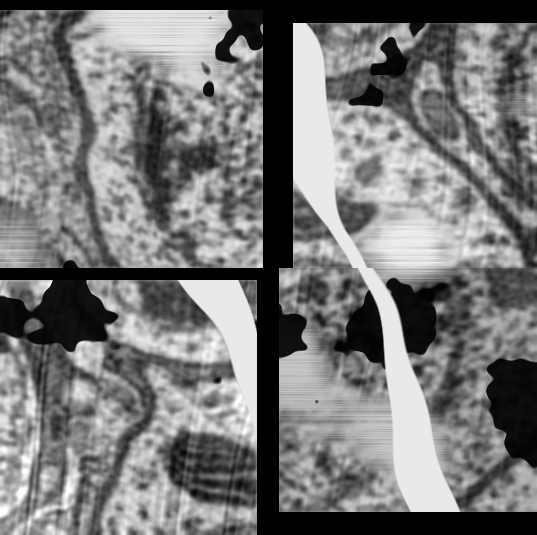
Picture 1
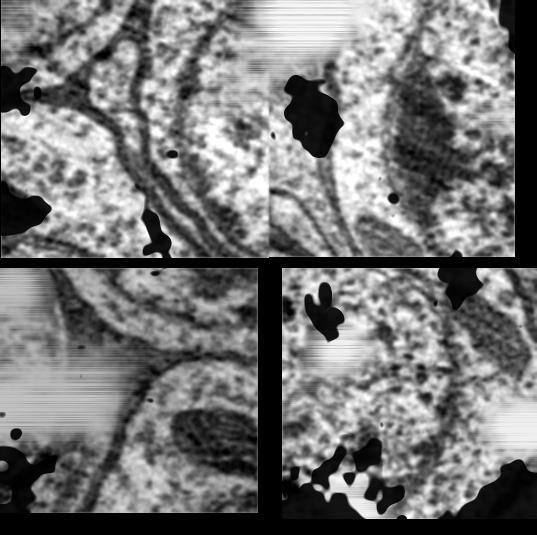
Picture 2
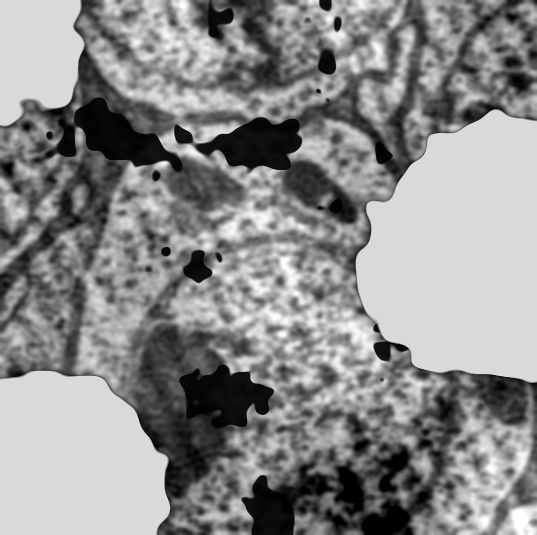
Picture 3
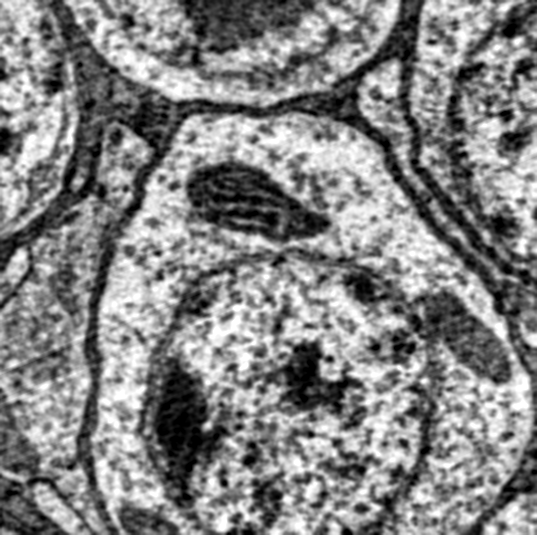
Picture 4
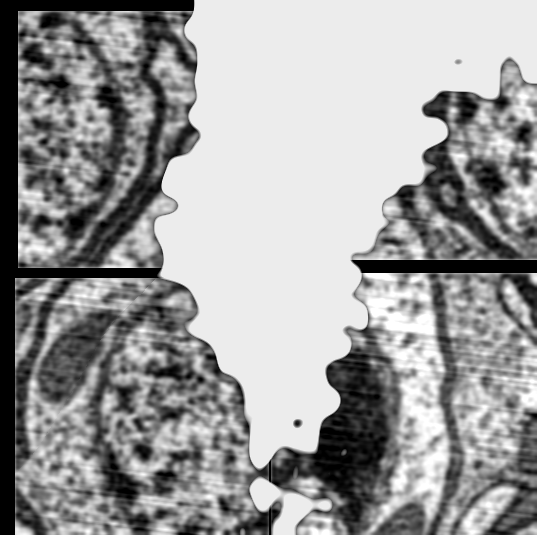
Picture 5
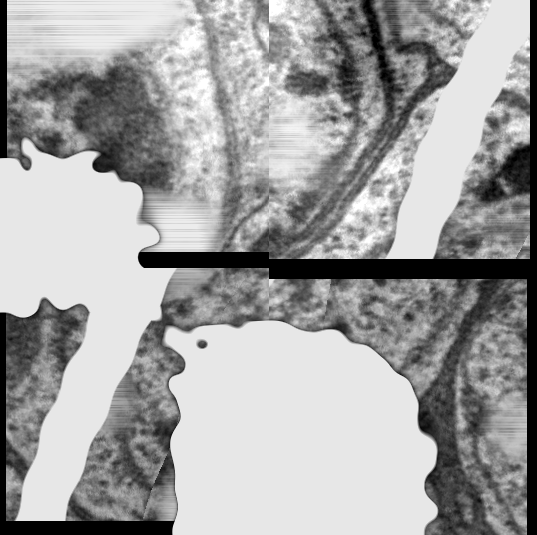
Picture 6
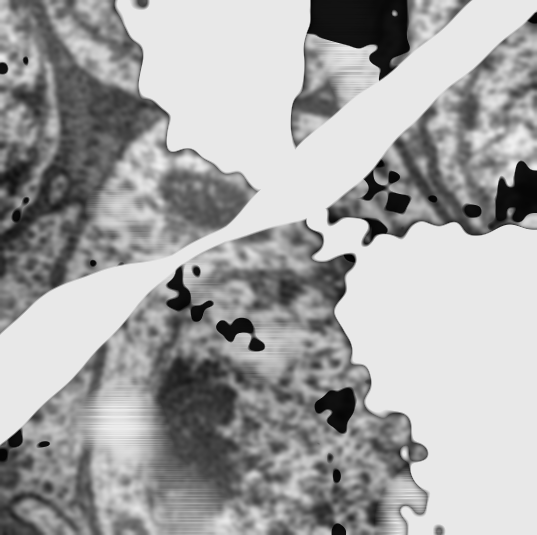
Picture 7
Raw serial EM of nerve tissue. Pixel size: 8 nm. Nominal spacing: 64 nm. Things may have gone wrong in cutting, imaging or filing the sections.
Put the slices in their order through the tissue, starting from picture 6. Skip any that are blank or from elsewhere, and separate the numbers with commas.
6, 3, 7, 5, 2, 4, 1

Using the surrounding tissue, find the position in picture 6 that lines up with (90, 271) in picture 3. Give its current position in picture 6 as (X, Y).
(195, 12)

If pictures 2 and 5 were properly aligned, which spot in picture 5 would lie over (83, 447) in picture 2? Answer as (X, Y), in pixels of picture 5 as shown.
(434, 206)

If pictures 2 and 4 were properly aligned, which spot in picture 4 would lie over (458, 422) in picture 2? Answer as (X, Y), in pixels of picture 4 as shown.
(445, 438)

